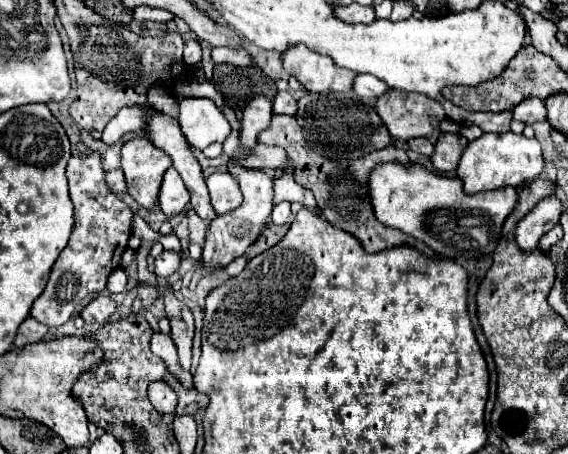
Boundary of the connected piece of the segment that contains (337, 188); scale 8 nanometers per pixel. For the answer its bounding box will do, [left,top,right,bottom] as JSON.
[257,115,413,253]

